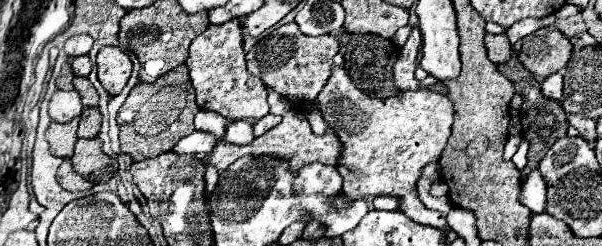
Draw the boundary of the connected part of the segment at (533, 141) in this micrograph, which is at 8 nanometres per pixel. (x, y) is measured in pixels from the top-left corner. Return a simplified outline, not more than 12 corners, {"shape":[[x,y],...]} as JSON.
{"shape":[[511,55],[497,67],[523,95],[519,119],[529,141],[523,175],[567,135],[559,101]]}

